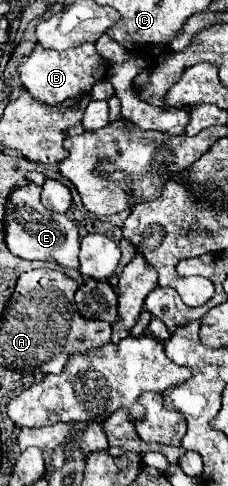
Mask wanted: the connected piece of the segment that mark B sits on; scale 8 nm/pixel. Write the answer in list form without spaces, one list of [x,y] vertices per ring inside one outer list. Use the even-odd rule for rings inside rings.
[[[40,44],[32,50],[28,60],[20,66],[20,80],[24,88],[38,100],[46,104],[60,104],[68,98],[76,98],[78,94],[88,94],[92,86],[100,80],[106,80],[108,60],[104,60],[94,44],[80,44],[76,48],[68,48],[64,52],[44,50]]]

